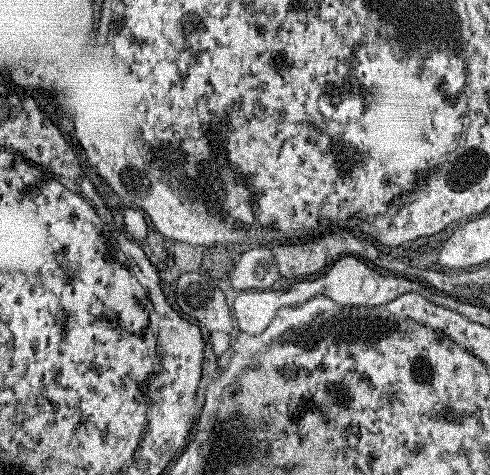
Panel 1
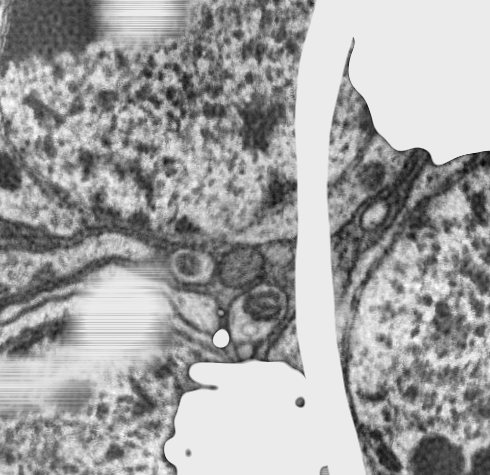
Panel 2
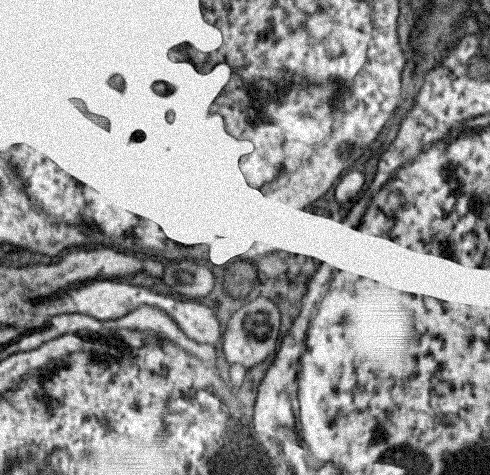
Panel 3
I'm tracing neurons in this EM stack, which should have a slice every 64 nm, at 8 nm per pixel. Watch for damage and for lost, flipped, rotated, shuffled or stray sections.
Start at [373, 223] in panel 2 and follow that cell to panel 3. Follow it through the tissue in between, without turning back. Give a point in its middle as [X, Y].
[349, 187]

